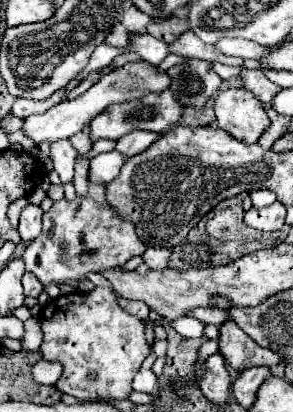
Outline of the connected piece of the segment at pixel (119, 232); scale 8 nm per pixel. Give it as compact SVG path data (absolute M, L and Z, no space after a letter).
M90 184L86 196L74 200L58 200L42 218L42 234L34 238L26 252L24 264L44 286L54 282L84 280L90 272L102 272L126 264L132 256L144 254L146 244L136 236L134 224L124 220L106 200L106 186Z

